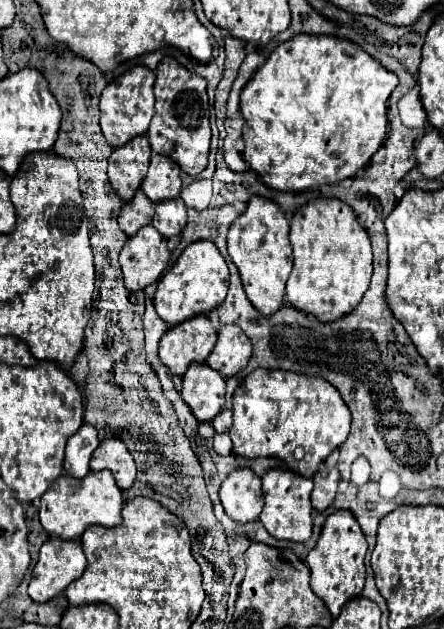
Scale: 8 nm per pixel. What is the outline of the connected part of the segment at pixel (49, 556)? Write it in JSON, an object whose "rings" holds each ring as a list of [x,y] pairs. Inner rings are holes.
{"rings":[[[48,539],[40,549],[40,559],[32,571],[28,595],[36,603],[60,595],[86,569],[86,555],[76,539]]]}

